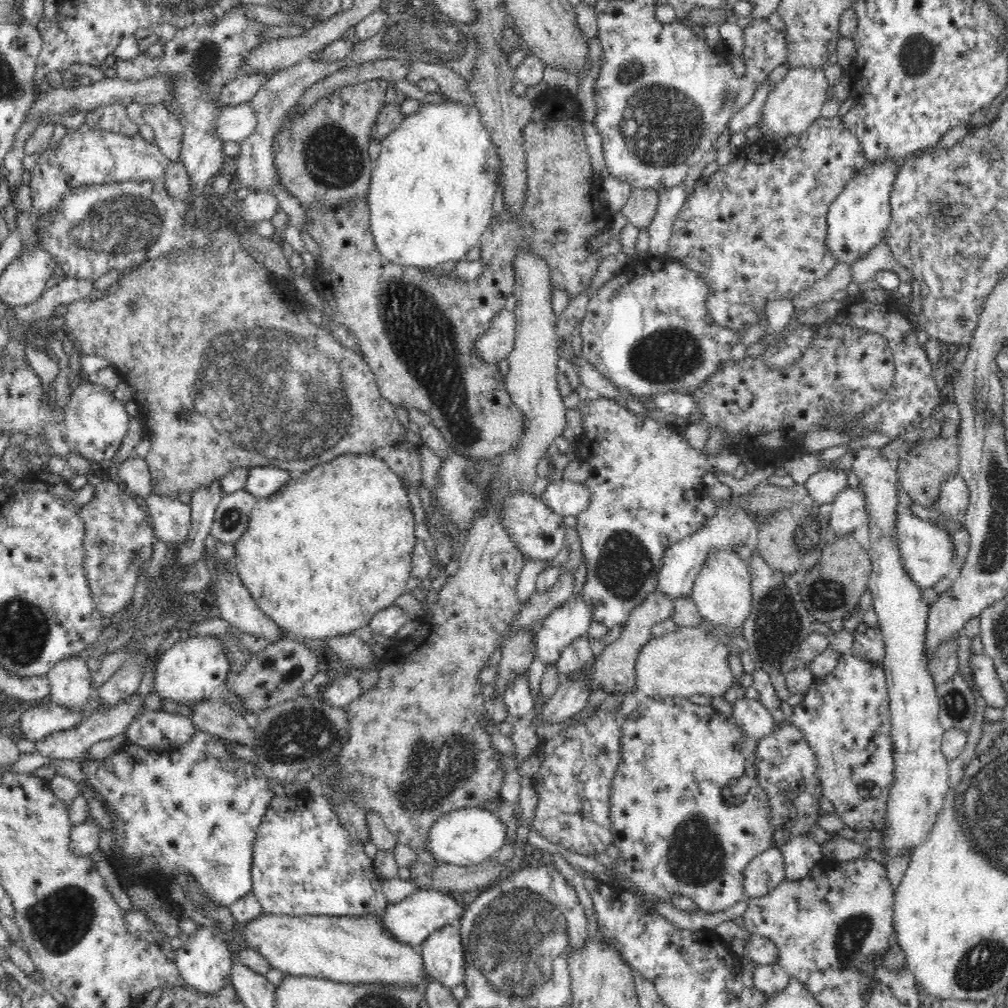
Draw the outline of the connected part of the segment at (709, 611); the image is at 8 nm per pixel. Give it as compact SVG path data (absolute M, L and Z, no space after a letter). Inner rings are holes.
M714 550L706 558L702 570L694 582L691 598L694 600L703 620L721 626L726 634L741 628L751 613L752 590L750 567L740 559L735 550Z

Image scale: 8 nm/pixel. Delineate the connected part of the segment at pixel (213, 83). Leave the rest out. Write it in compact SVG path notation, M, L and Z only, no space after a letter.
M238 6L226 13L221 20L208 25L192 25L178 29L176 36L164 43L164 52L156 57L152 52L139 54L136 58L115 61L116 76L120 80L140 82L150 76L169 74L171 76L171 92L174 92L172 104L167 110L174 115L183 126L181 146L181 160L184 168L192 179L192 198L180 210L183 213L193 203L197 196L203 195L210 178L218 174L223 168L224 141L218 137L214 129L215 119L223 112L218 105L219 91L228 82L232 82L238 70L242 68L244 60L266 41L264 24L251 22L246 14L249 6Z

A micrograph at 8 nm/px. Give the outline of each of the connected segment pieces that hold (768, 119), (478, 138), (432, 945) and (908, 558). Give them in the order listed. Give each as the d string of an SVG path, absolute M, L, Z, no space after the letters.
M823 67L789 69L782 81L769 92L766 98L759 124L762 138L777 139L789 134L799 135L804 132L816 118L821 116L822 108L828 100L829 86Z
M447 102L443 104L426 104L420 107L416 114L406 116L402 120L402 124L393 130L381 140L381 148L378 158L376 160L376 166L374 166L371 174L371 183L369 191L367 192L367 202L369 203L369 223L372 234L374 235L374 243L376 243L376 249L378 252L389 260L390 262L396 262L402 266L415 266L416 268L432 268L439 267L445 262L457 262L465 260L466 254L470 252L481 240L481 236L484 234L486 227L492 220L492 208L494 208L494 194L496 194L496 188L498 183L499 162L498 153L496 147L490 135L481 121L479 110L474 106L460 103Z
M444 926L432 932L421 946L420 954L430 977L448 989L464 984L467 960L460 930Z
M904 508L898 511L895 531L897 549L900 551L905 571L912 581L918 583L920 589L933 588L948 574L955 574L959 568L958 564L962 565L962 561L954 558L954 545L950 534L926 520L921 520Z

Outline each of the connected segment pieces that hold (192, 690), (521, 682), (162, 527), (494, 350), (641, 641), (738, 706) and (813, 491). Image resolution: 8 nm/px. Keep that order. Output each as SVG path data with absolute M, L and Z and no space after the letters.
M192 636L181 640L174 638L155 663L154 691L161 702L179 702L188 707L207 700L210 694L224 683L229 675L229 658L219 636Z
M526 672L518 678L514 678L503 694L503 701L508 708L508 716L505 721L513 724L514 718L524 718L527 715L531 716L534 711L534 700L530 695L528 687L528 679Z
M151 492L145 501L153 523L156 540L172 544L186 542L191 527L192 508L178 498Z
M502 308L484 334L481 334L473 346L473 352L486 362L498 363L508 358L515 345L515 313Z
M656 590L652 594L649 594L644 599L644 602L630 613L619 638L613 643L606 645L601 653L592 660L589 673L587 674L589 680L591 680L591 684L593 684L591 690L600 688L600 690L605 690L608 693L622 697L626 692L634 688L635 664L638 653L651 639L652 625L672 616L672 612L674 612L674 600L670 598L668 594Z
M746 695L734 702L733 717L736 725L756 740L772 733L776 728L772 715L761 701L750 699Z
M824 469L810 476L810 479L806 480L804 484L806 484L808 497L826 508L830 507L844 488L848 488L848 478L842 469Z

